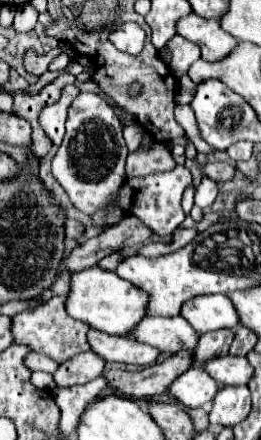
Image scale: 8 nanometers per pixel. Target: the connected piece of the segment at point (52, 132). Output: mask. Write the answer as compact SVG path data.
M67 86L61 94L61 100L55 102L53 106L47 106L41 110L39 114L39 124L41 128L45 130L45 134L53 140L55 146L59 146L62 143L65 135L65 123L67 119L67 108L69 108L69 102L79 94L79 88L77 86Z

